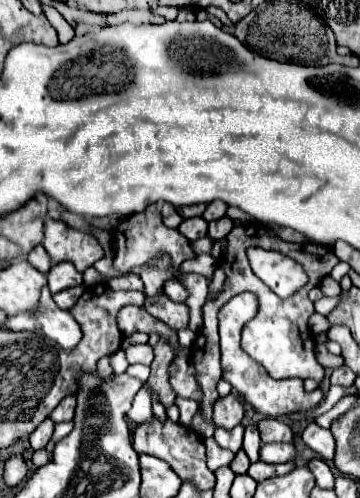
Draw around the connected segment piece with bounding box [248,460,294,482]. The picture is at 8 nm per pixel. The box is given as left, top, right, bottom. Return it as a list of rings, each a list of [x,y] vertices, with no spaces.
[[[256,462],[250,466],[248,474],[256,480],[256,482],[262,482],[266,478],[272,478],[272,476],[282,476],[282,474],[288,474],[290,470],[294,468],[294,462],[284,462],[284,464],[266,464],[266,462]]]

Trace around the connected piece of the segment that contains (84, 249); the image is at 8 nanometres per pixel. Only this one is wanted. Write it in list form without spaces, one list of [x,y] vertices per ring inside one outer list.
[[[46,218],[44,222],[42,246],[56,264],[64,260],[72,262],[80,272],[84,272],[104,256],[104,250],[94,236],[74,230],[62,220],[52,220],[52,218]]]

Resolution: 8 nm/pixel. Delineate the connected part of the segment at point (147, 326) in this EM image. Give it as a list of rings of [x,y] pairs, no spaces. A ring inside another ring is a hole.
[[[124,306],[118,314],[118,326],[120,326],[124,336],[130,336],[132,332],[146,332],[146,334],[160,332],[162,334],[166,330],[166,338],[170,338],[172,344],[176,340],[176,334],[168,326],[150,318],[150,314],[144,308],[138,308],[138,306]]]

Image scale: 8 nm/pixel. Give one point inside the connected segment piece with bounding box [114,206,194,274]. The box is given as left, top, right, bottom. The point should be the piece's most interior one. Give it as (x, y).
(142, 236)

